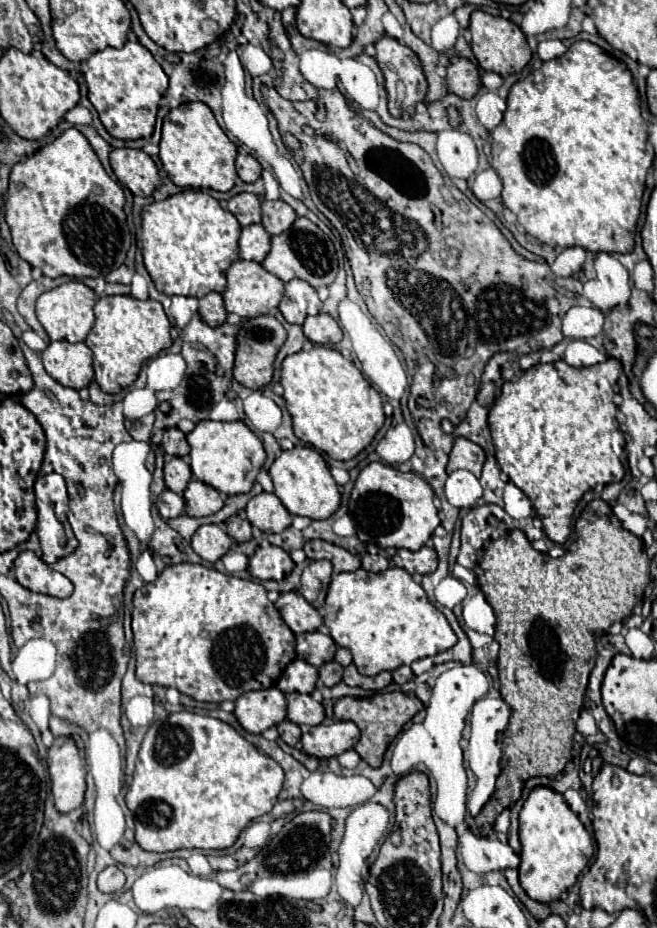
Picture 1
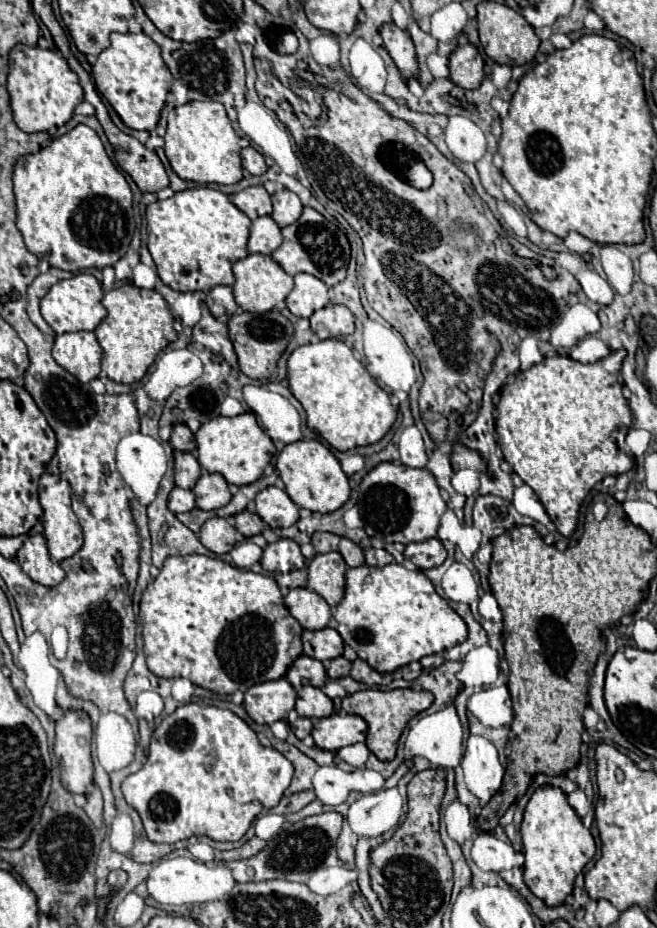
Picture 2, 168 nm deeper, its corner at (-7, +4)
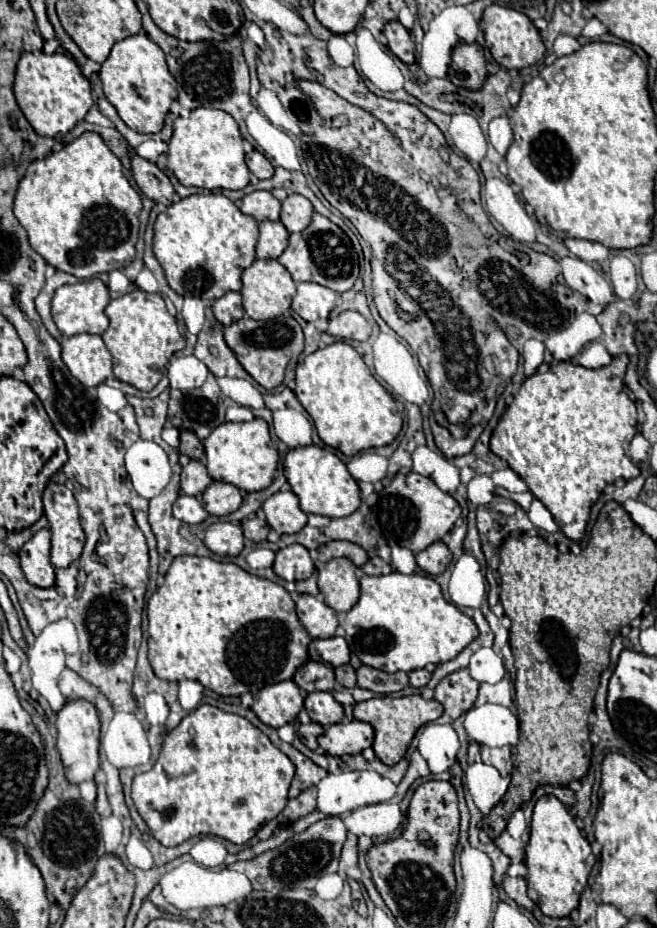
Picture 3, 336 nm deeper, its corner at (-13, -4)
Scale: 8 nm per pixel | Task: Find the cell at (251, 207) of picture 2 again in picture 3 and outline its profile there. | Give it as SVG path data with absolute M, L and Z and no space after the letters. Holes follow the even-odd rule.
M256 190L242 198L240 210L258 222L278 220L280 218L280 202L266 190Z

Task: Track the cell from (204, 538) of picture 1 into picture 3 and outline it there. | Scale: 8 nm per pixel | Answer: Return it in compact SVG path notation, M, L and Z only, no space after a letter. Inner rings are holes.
M214 522L206 528L204 544L218 556L238 556L244 548L242 528L232 522Z

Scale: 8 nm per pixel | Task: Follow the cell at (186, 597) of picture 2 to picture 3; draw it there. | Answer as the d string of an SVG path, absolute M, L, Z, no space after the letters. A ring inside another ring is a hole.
M178 556L172 560L166 576L164 576L164 586L160 586L152 598L148 600L148 660L152 664L152 670L158 678L170 680L170 682L178 682L182 678L188 680L198 680L202 686L222 694L222 696L240 696L244 692L258 692L268 684L274 682L282 682L282 680L290 680L292 674L296 672L298 666L302 666L308 660L308 644L310 644L310 636L304 630L304 626L300 624L298 616L296 616L296 606L294 600L290 598L288 590L272 580L266 578L258 578L246 570L242 570L240 566L232 564L232 562L220 562L220 560L212 560L212 558L200 558L200 556Z

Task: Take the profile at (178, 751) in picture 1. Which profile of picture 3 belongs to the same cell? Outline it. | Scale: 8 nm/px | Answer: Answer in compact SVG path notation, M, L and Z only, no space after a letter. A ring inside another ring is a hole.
M202 704L182 718L164 738L156 764L134 778L132 800L138 814L148 824L152 836L164 846L178 846L194 836L220 836L234 844L248 842L266 822L276 818L288 802L288 788L294 776L294 764L278 750L270 738L238 714Z

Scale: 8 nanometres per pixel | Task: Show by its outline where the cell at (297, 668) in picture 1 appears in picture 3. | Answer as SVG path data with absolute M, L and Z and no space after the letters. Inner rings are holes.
M308 660L304 666L300 666L294 674L294 682L304 690L306 694L312 690L326 690L330 692L334 688L334 668L324 662Z

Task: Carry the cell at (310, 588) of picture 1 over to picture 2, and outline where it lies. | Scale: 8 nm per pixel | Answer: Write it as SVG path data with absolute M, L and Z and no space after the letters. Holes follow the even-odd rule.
M338 552L316 554L308 566L308 588L320 594L328 606L336 606L344 590L346 562Z

